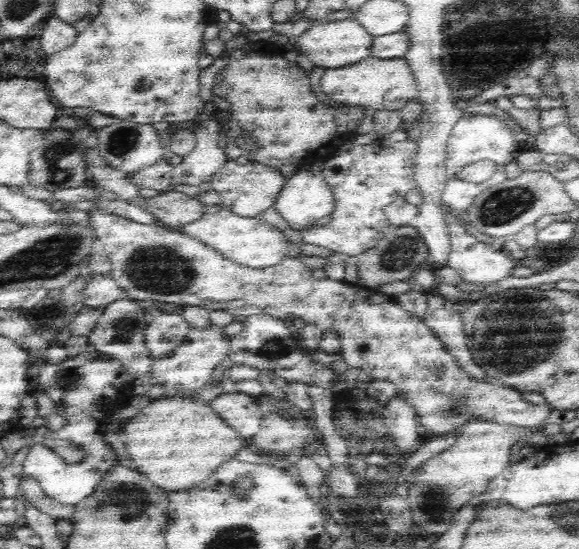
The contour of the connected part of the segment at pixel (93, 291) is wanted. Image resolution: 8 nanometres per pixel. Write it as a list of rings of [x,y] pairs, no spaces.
[[[91,275],[83,291],[84,305],[91,309],[102,309],[121,297],[122,289],[113,277]]]

